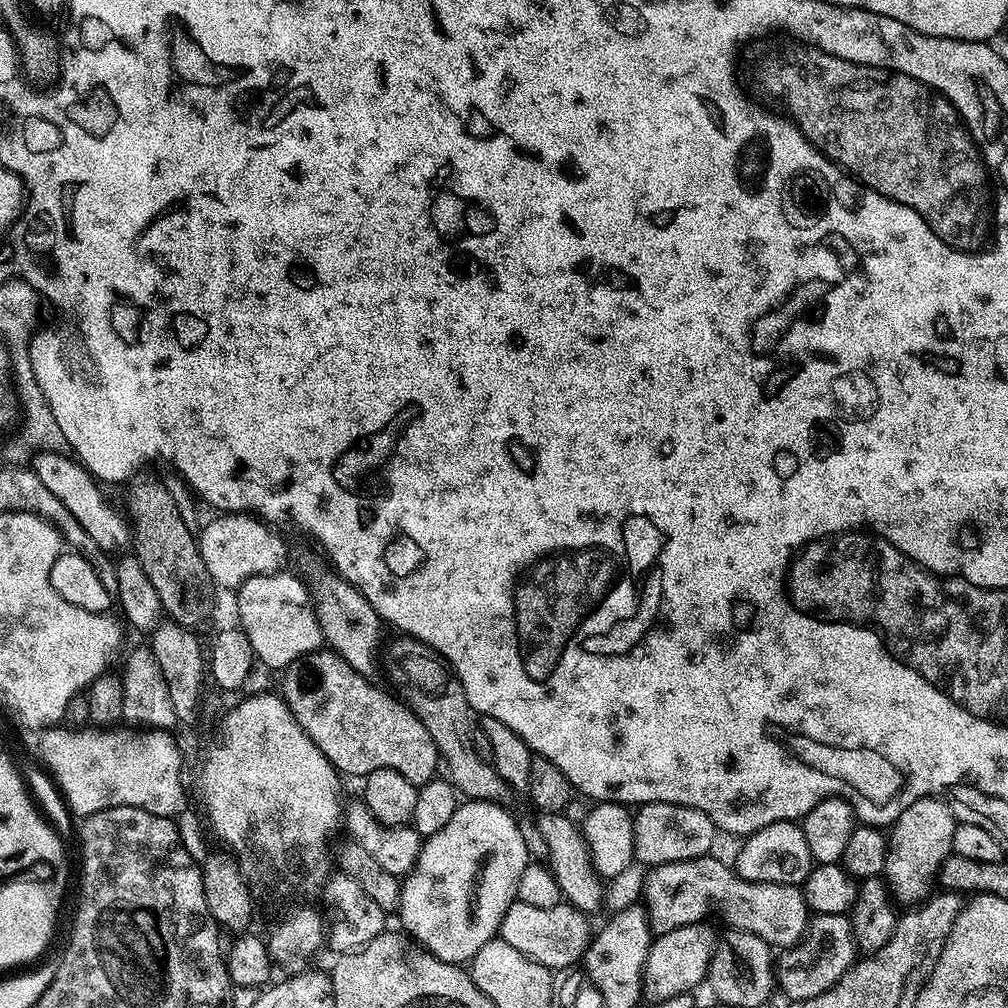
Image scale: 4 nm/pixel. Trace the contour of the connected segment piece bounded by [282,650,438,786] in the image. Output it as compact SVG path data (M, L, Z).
M331 650L310 652L288 665L283 676L284 699L288 701L297 722L304 727L308 737L326 754L326 758L335 766L337 773L345 777L348 775L363 778L374 770L389 768L398 770L402 778L417 786L428 783L437 775L438 753L434 738L430 738L430 730L426 730L424 723L416 717L415 712L403 699L395 700L390 693L375 688L377 685L373 681L358 674L335 652Z

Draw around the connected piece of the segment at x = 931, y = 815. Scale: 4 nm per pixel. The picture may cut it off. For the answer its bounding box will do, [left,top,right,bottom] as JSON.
[883,796,957,906]

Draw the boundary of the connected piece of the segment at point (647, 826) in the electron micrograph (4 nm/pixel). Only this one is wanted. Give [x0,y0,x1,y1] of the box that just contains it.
[634,804,718,866]

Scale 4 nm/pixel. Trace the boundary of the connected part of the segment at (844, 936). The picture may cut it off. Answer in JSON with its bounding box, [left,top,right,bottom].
[778,914,858,1001]

